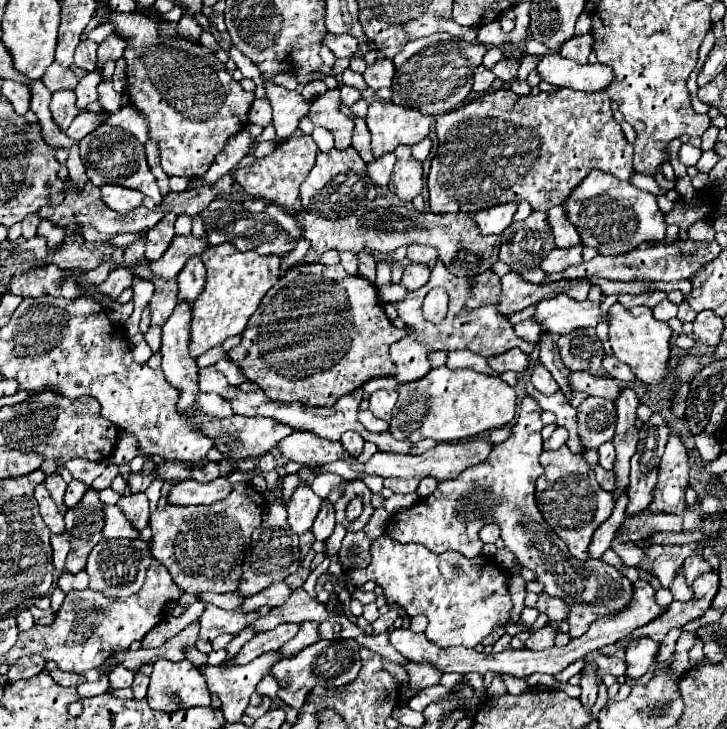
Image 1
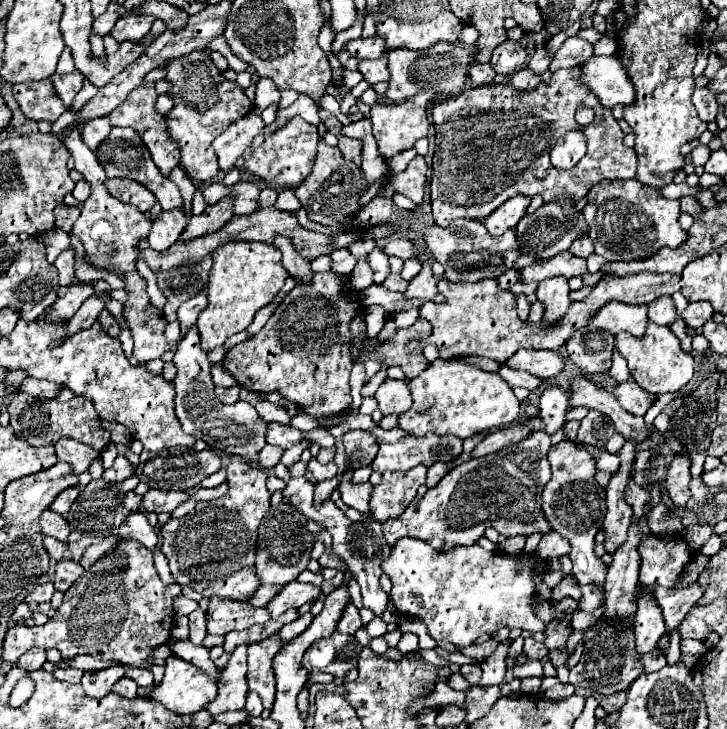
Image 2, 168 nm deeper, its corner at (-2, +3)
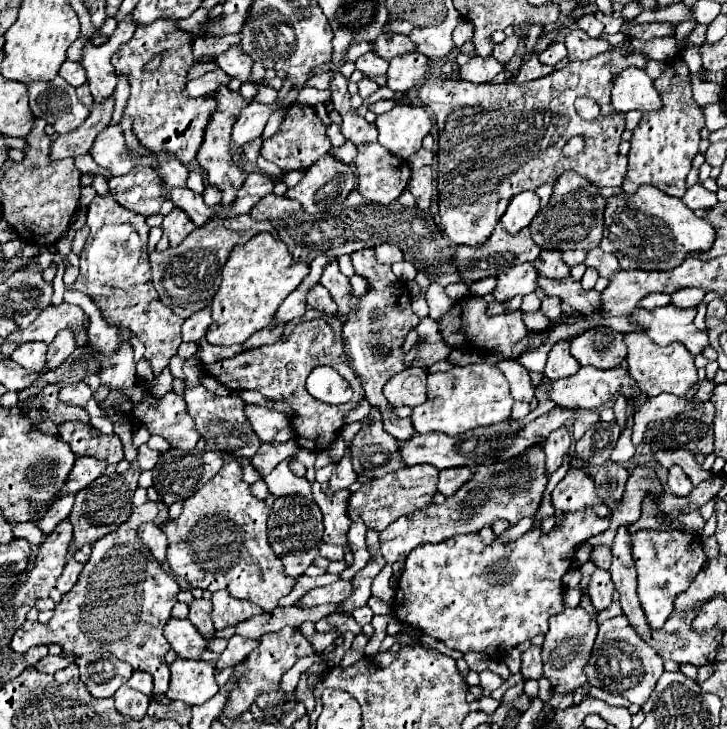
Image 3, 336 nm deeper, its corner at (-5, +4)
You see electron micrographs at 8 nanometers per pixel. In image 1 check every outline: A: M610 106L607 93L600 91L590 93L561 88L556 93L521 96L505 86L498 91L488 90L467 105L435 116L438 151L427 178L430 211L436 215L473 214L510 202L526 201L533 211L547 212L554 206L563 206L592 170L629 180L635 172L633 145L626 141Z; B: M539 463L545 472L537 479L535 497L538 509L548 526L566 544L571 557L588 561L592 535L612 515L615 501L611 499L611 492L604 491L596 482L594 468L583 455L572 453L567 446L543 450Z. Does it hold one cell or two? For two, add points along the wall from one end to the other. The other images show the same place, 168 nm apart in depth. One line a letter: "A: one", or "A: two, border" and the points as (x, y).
A: one
B: one

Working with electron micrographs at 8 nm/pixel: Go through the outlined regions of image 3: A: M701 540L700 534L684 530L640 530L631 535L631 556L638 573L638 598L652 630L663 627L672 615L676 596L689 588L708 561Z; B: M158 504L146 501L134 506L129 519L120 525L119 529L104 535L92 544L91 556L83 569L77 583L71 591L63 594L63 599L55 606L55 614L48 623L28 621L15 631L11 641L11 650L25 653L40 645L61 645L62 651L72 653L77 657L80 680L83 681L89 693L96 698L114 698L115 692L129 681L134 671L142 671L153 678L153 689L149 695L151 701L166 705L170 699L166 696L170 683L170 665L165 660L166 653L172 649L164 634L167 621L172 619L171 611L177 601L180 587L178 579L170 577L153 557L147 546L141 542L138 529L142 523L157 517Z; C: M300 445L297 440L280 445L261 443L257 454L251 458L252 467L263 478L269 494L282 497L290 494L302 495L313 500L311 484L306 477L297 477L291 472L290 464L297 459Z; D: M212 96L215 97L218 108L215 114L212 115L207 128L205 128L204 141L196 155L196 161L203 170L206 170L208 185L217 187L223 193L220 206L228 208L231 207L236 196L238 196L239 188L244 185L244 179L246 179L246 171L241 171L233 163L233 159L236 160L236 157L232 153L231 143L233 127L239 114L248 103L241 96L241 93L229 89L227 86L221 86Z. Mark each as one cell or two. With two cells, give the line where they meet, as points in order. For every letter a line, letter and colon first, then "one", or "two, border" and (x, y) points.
A: one
B: two, border (77, 658), (81, 654), (97, 651), (114, 655), (130, 664), (134, 670)
C: two, border (295, 454), (283, 459), (273, 470), (262, 477)
D: one

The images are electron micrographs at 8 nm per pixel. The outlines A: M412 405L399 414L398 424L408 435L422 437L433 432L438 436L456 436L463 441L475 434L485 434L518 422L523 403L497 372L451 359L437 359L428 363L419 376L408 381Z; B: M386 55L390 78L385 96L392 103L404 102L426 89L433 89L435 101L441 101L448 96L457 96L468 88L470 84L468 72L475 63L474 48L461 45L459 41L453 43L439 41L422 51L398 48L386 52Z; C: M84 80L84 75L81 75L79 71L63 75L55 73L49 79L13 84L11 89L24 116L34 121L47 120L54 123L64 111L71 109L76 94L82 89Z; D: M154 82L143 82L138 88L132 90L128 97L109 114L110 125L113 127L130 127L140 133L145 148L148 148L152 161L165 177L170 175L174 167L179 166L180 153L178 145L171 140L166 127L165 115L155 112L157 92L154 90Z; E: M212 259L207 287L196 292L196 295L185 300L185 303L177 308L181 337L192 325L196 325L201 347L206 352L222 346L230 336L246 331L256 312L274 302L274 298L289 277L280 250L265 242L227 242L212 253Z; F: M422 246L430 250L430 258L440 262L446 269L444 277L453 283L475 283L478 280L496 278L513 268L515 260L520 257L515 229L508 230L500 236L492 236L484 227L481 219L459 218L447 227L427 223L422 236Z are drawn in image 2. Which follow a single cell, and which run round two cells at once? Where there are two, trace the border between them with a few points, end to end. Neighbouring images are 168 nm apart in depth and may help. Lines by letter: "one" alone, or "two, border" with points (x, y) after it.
A: one
B: one
C: two, border (49, 79), (53, 90), (67, 108)
D: one
E: two, border (207, 287), (206, 304), (198, 314), (195, 321), (196, 324)
F: one

